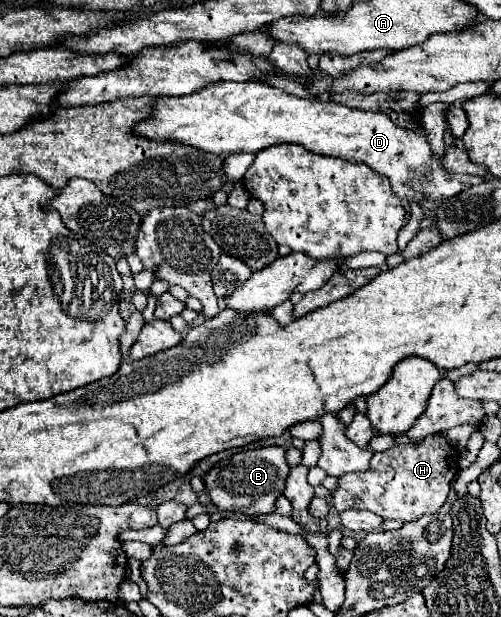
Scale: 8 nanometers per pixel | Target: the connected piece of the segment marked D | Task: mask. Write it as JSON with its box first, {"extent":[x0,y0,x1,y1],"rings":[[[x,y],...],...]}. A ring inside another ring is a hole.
{"extent":[132,82,482,200],"rings":[[[212,82],[204,86],[200,92],[192,92],[188,96],[160,96],[158,102],[152,108],[152,114],[146,120],[140,120],[134,124],[132,132],[136,136],[142,136],[146,140],[156,140],[156,142],[178,142],[184,146],[192,146],[198,150],[204,150],[214,156],[228,158],[230,154],[240,154],[240,152],[258,152],[266,146],[274,146],[280,142],[296,142],[302,144],[304,148],[316,152],[316,154],[328,154],[328,156],[338,156],[354,162],[364,162],[370,168],[374,168],[378,174],[384,174],[390,178],[390,184],[394,192],[400,198],[408,200],[422,200],[422,194],[432,198],[432,196],[454,196],[462,188],[476,186],[482,182],[478,176],[466,176],[466,174],[450,174],[446,172],[440,164],[432,166],[432,152],[426,142],[424,130],[404,130],[398,128],[388,116],[380,112],[362,112],[354,110],[348,106],[340,106],[334,102],[310,102],[302,100],[298,96],[292,96],[288,92],[282,92],[278,88],[272,88],[262,82]]]}

